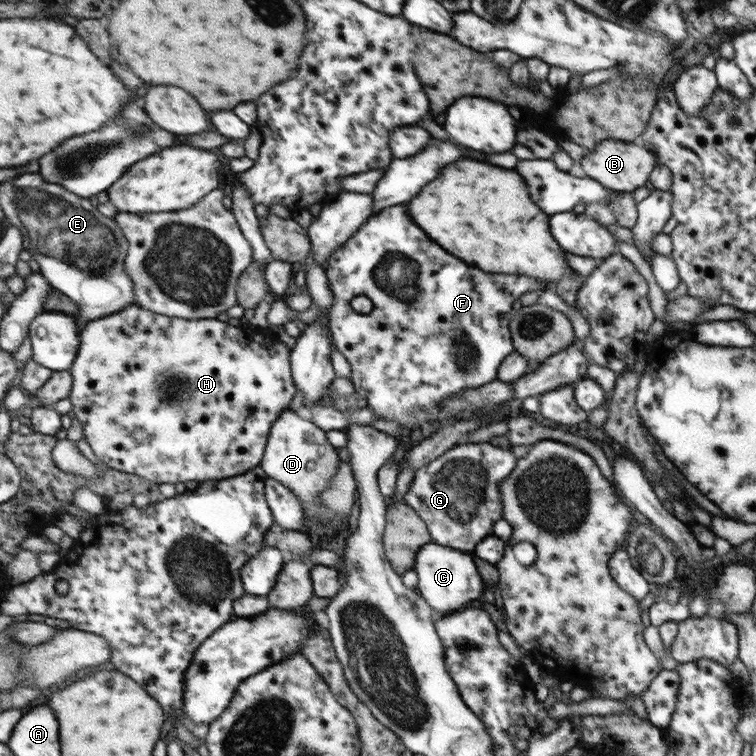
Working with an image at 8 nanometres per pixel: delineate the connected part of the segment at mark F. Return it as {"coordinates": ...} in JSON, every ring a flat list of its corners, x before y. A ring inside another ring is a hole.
{"coordinates":[[401,204,372,214,330,254,324,269,332,294,327,316,328,333,334,349,349,362,354,393,366,400,366,406,373,409,377,419,398,423,403,428,419,428,423,423,439,420,438,404,449,402,457,392,497,380,501,360,514,352,512,340,509,340,510,330,507,330,511,304,524,292,538,292,547,285,522,274,485,274,467,266,431,242,413,224],[361,294,372,304,367,314,357,313,349,305,353,296]]}

